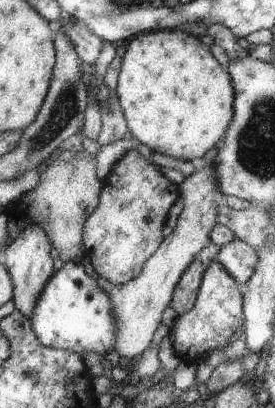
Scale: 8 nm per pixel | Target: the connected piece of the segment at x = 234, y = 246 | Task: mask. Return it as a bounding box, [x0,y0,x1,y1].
[215,237,259,288]

